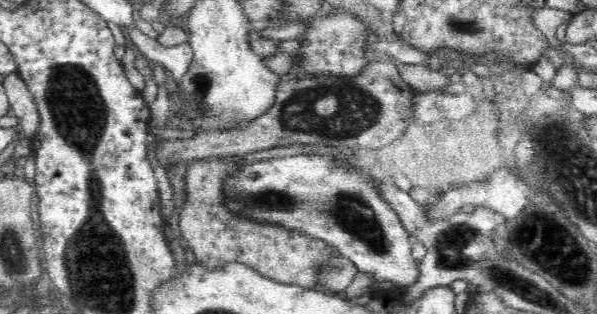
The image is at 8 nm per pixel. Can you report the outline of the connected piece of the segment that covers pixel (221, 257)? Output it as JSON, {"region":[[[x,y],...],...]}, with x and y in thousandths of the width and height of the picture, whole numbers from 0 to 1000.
{"region":[[[330,503],[315,519],[307,570],[312,627],[298,713],[303,748],[327,809],[328,838],[347,857],[370,857],[370,844],[380,838],[405,838],[457,895],[501,908],[508,920],[543,924],[531,892],[528,844],[543,838],[543,850],[548,850],[548,818],[554,818],[554,806],[570,806],[564,790],[467,713],[430,707],[424,694],[380,672],[374,637],[374,576],[410,525],[419,519],[395,519],[377,503]]]}

